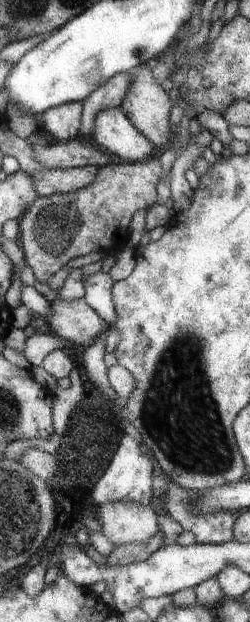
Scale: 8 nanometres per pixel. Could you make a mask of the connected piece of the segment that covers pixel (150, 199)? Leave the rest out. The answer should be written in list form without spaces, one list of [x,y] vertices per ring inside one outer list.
[[[152,157],[141,162],[112,162],[98,167],[91,184],[71,192],[53,193],[37,197],[31,206],[19,218],[19,246],[24,256],[24,264],[29,266],[37,282],[47,285],[49,278],[69,260],[91,254],[91,252],[109,252],[121,250],[129,238],[129,222],[137,210],[148,209],[157,202],[156,184],[161,172],[159,160]]]

